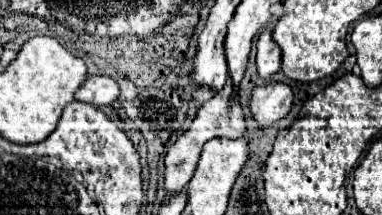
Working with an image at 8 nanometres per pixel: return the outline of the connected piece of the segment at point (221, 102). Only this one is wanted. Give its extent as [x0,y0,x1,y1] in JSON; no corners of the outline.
[164,80,246,196]

